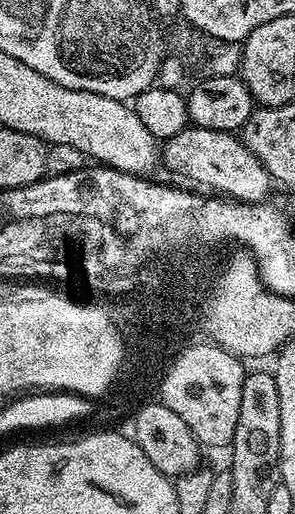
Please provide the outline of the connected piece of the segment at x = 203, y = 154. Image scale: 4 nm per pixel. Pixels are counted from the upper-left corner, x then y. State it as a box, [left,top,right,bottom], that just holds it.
[162,125,274,202]

